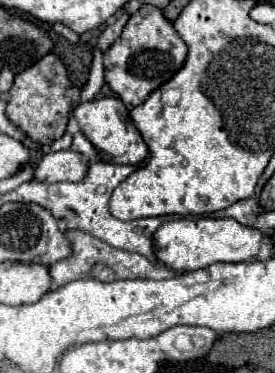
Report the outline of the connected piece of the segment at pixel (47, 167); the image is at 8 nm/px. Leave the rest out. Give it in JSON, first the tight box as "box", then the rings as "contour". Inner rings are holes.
{"box":[35,150,87,182],"contour":[[[75,150],[49,152],[35,166],[35,180],[39,182],[83,182],[87,176],[87,162],[81,160],[81,154]]]}

